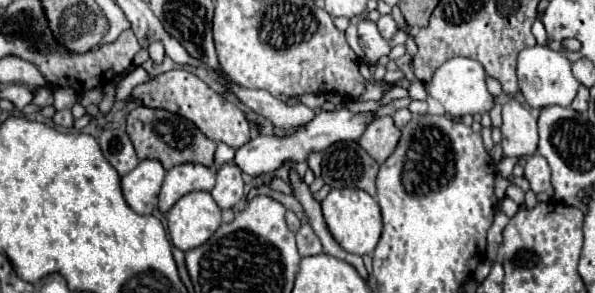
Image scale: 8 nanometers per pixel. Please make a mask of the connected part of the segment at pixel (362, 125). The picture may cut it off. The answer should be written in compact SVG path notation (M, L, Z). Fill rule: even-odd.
M342 107L340 111L320 111L310 123L294 129L290 135L284 137L276 137L276 135L258 135L252 141L248 141L246 145L242 145L240 149L236 149L236 157L234 163L250 177L260 177L264 173L274 173L276 169L280 169L284 163L304 163L308 161L310 153L314 151L326 151L326 147L338 143L338 141L346 141L346 139L360 139L362 131L366 129L366 125L372 121L372 113L350 113L346 107Z

